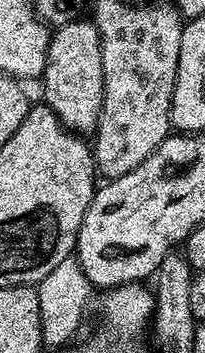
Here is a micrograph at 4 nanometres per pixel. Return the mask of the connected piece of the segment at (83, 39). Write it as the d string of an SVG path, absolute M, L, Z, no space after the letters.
M76 17L69 23L58 24L51 35L51 43L47 47L47 64L41 76L43 95L46 106L51 108L68 131L74 131L87 137L99 124L99 111L103 108L103 66L101 65L101 37L97 33L94 22L87 23L82 17Z

